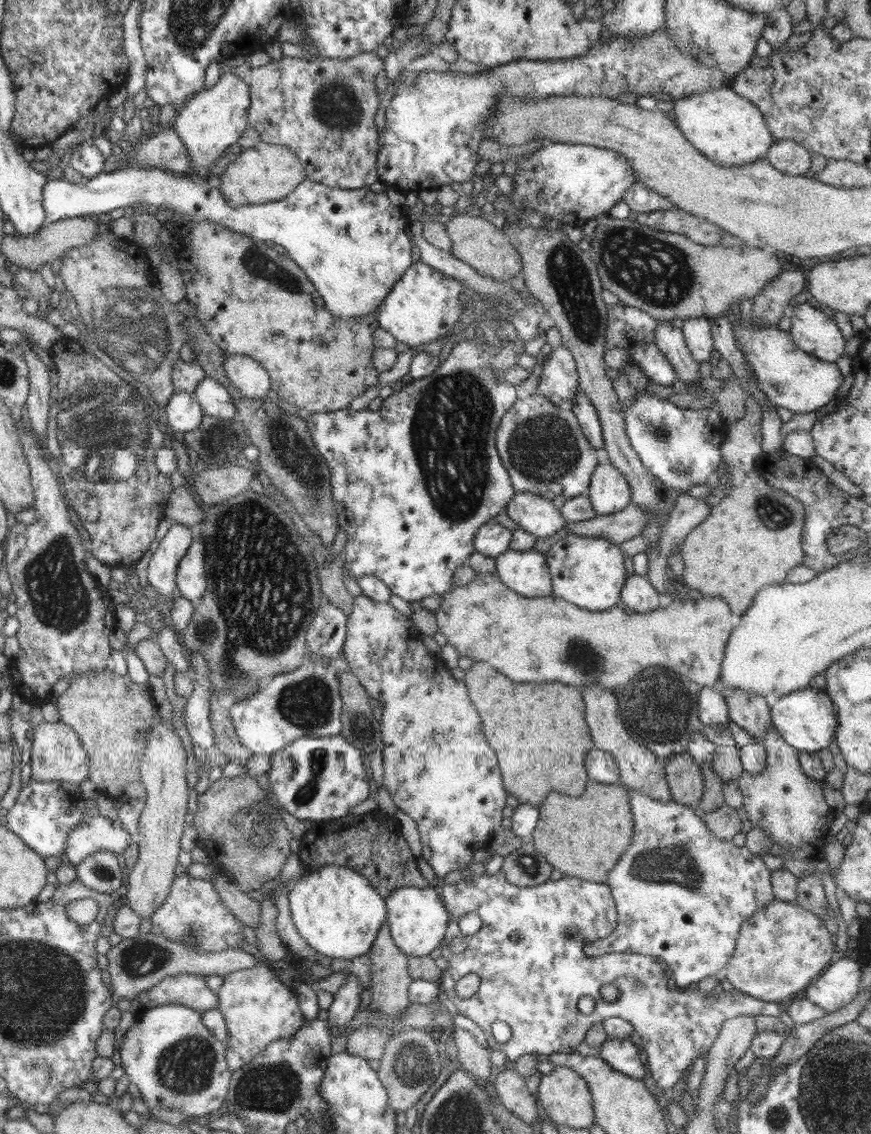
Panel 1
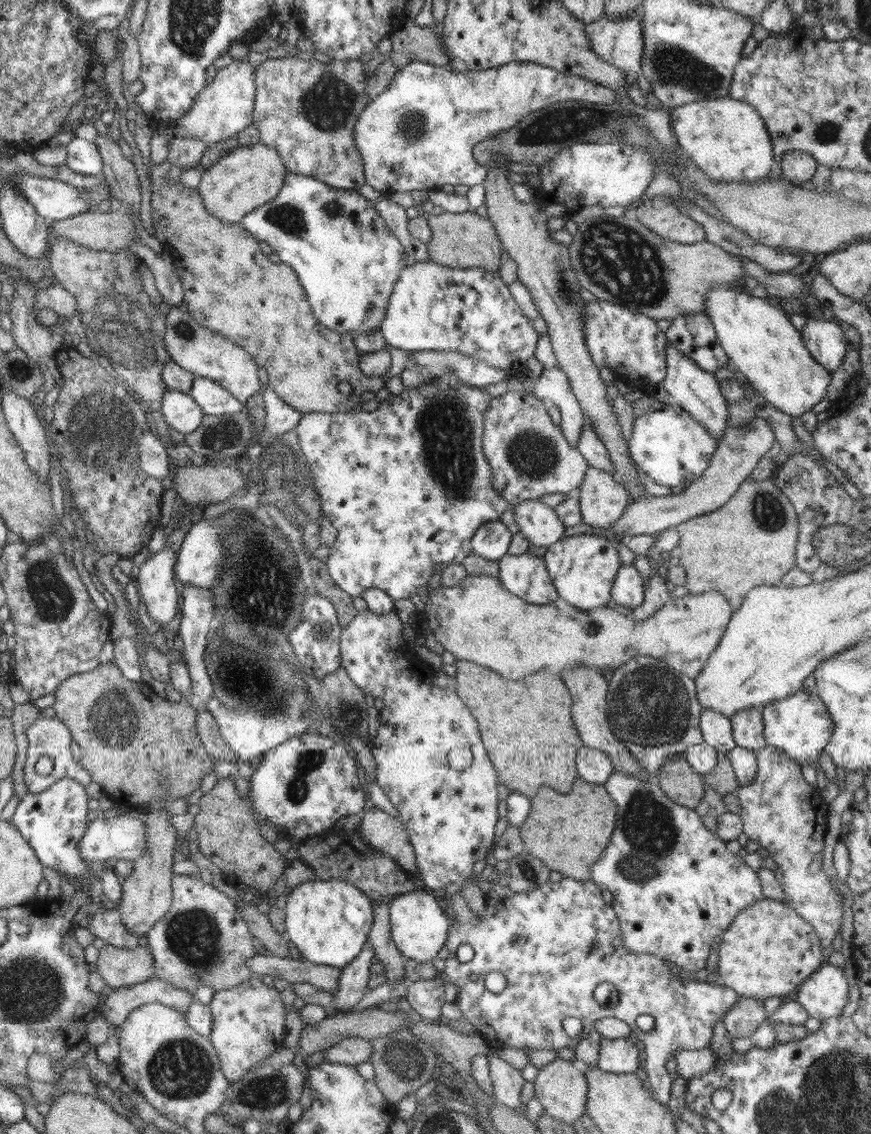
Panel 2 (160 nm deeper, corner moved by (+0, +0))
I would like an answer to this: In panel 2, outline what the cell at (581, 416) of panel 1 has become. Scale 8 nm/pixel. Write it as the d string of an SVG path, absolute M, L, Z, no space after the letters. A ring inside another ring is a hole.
M590 425L583 427L577 449L590 467L609 472L612 475L615 472L605 444L598 438L597 432Z

